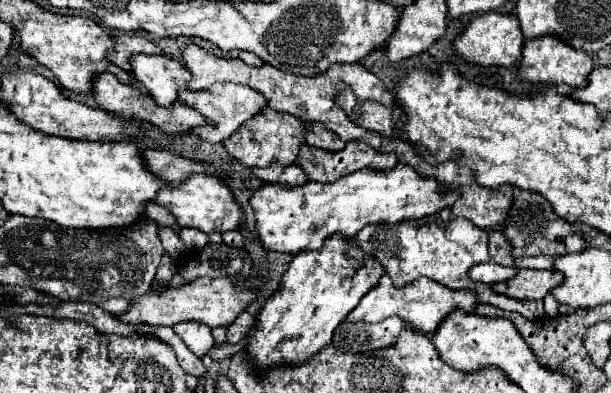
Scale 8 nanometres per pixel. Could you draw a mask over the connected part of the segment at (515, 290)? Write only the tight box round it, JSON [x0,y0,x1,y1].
[492,271,562,299]

